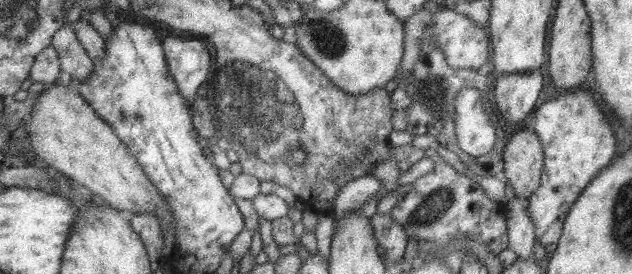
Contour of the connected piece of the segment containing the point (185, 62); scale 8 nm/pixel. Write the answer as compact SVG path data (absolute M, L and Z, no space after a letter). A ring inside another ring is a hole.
M179 35L164 37L161 46L178 93L191 107L196 89L208 75L210 53L202 40L182 39Z

